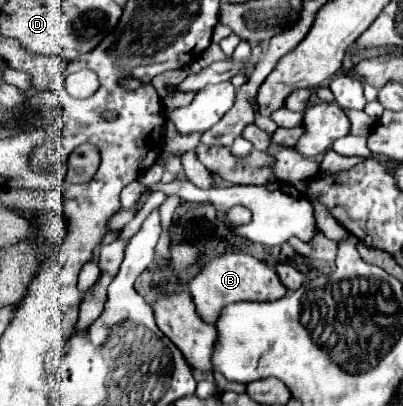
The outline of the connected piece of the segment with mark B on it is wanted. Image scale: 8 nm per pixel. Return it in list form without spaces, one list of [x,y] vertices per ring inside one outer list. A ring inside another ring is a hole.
[[[224,253],[216,255],[210,261],[206,261],[200,269],[198,275],[194,275],[186,283],[194,305],[196,313],[206,319],[206,323],[214,323],[218,317],[218,311],[226,303],[236,303],[236,301],[276,301],[280,299],[286,289],[282,287],[278,275],[274,275],[274,269],[268,267],[264,261],[258,261],[252,255],[244,253]]]

